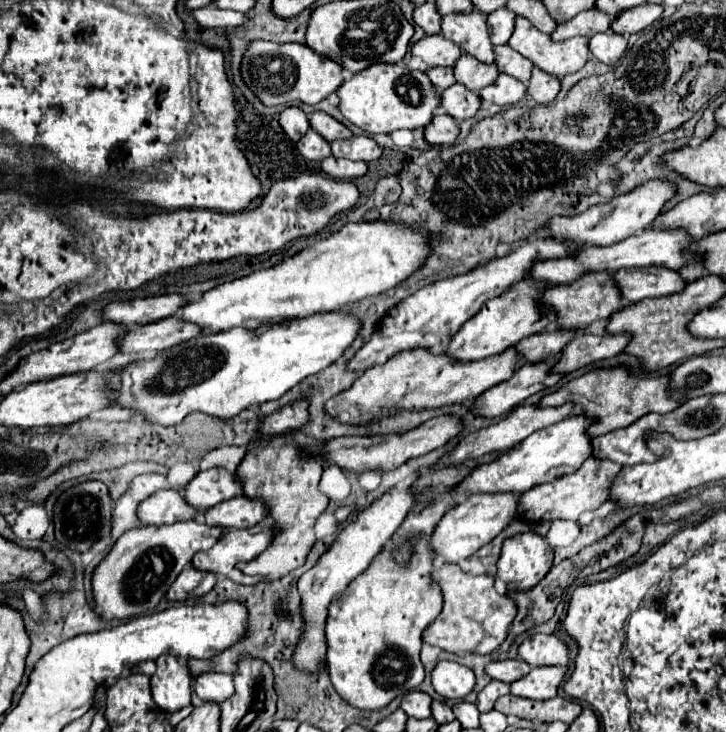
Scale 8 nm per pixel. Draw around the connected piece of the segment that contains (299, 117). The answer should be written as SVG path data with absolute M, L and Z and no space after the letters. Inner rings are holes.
M289 106L279 114L279 124L283 126L285 134L297 142L307 130L309 130L309 120L305 116L305 112L297 106Z

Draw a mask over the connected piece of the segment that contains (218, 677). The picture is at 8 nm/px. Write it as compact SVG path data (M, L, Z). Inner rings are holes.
M205 672L195 676L193 688L201 700L213 700L221 704L233 694L233 676L221 672Z

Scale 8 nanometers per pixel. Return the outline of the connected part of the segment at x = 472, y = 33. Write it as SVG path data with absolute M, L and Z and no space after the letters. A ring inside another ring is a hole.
M473 10L469 14L447 14L441 22L441 34L461 46L463 52L481 62L495 62L493 44L487 28L487 14Z

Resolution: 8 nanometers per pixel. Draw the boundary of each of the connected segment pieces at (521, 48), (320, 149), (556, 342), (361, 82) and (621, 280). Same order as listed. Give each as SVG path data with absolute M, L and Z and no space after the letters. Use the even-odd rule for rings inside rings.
M517 16L515 20L515 32L509 40L509 46L515 48L517 52L521 52L523 56L527 56L537 68L563 78L565 74L573 74L577 70L581 70L585 66L585 62L589 60L589 38L569 38L563 42L553 42L553 38L549 34L541 34L541 30L537 30L527 18Z
M309 130L299 142L297 142L297 150L301 156L305 156L307 160L323 160L327 156L331 156L331 146L329 142L325 142L325 138L321 138L321 134L317 134L315 130Z
M545 330L521 340L515 350L525 362L555 362L571 336L571 330Z
M373 64L351 80L343 82L339 92L339 110L343 116L369 134L391 134L401 128L425 128L433 120L433 110L441 104L441 90L433 88L429 76L421 70L409 70L399 64Z
M621 268L613 272L613 280L625 302L639 302L645 298L659 298L675 294L685 288L683 278L675 270L647 268Z

